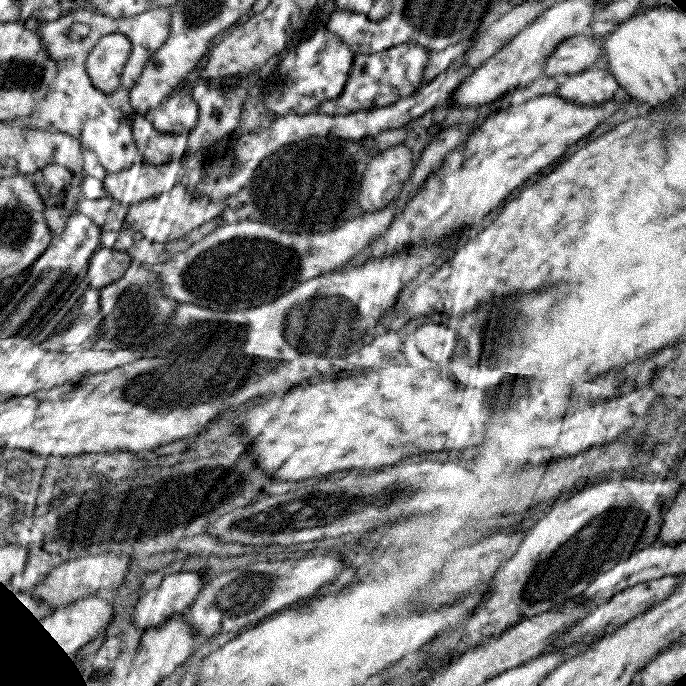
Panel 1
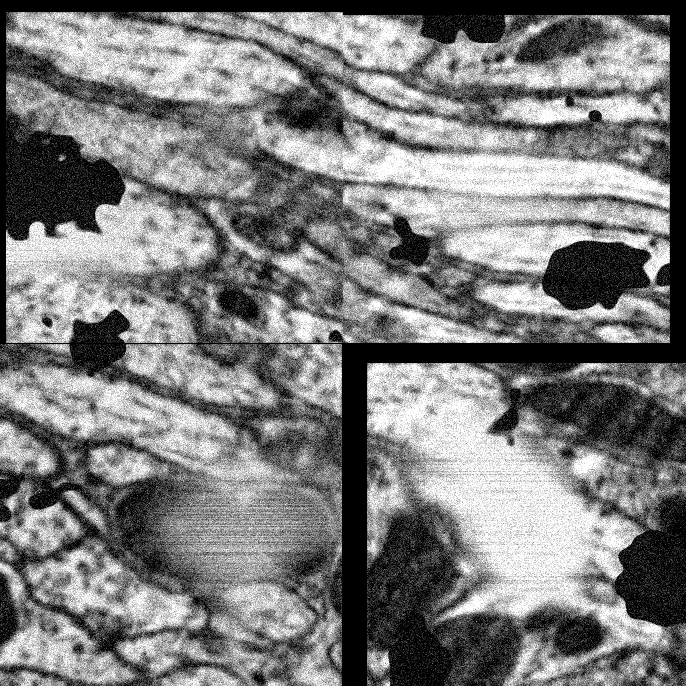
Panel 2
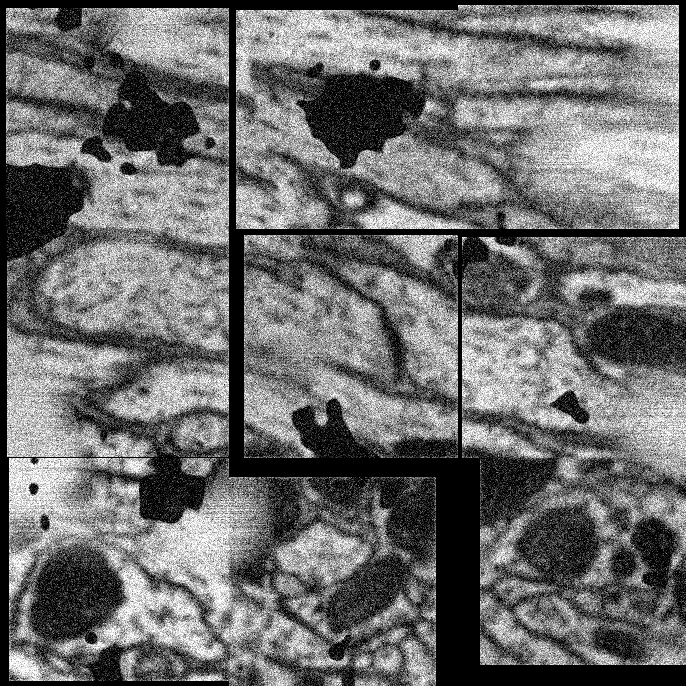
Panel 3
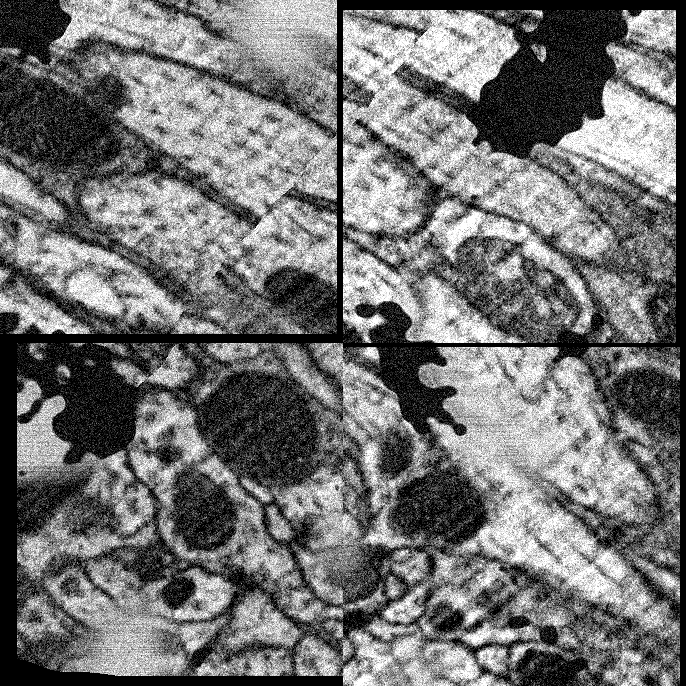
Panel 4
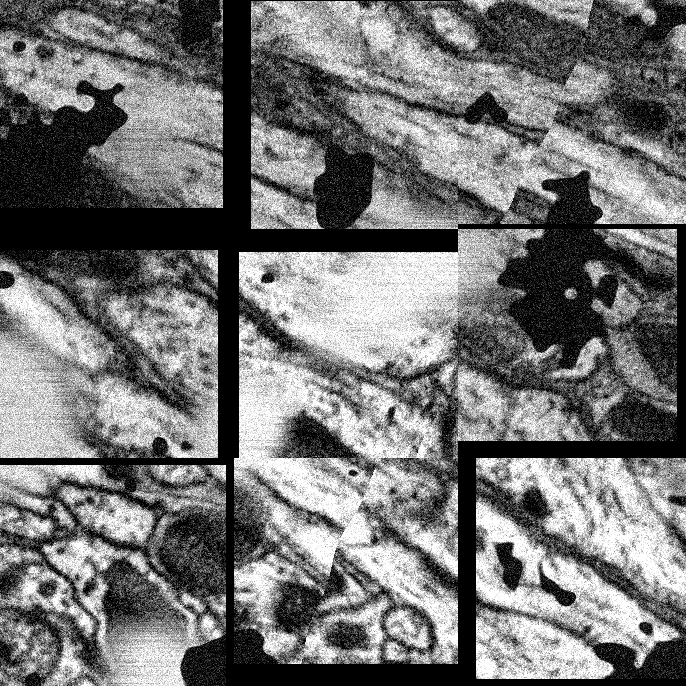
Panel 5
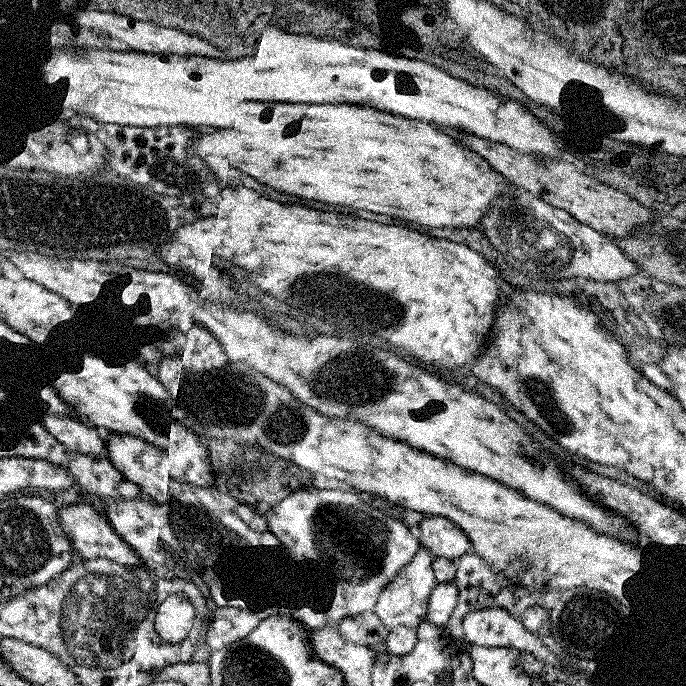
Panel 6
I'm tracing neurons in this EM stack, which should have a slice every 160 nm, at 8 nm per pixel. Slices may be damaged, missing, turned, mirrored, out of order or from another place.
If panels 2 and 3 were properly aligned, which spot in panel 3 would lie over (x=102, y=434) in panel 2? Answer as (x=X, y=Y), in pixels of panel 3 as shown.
(x=172, y=418)

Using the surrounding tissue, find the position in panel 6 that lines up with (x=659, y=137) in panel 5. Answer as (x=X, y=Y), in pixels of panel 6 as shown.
(x=591, y=22)

